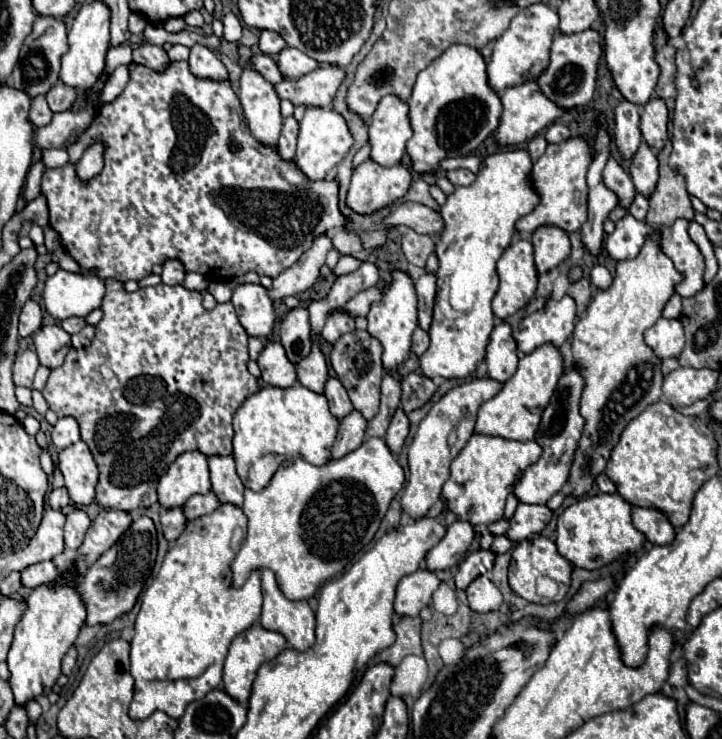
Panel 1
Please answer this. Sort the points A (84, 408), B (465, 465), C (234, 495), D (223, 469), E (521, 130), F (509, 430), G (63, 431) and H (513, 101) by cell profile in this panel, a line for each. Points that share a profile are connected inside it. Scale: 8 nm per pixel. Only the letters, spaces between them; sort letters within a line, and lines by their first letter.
A
B
C D
E H
F
G

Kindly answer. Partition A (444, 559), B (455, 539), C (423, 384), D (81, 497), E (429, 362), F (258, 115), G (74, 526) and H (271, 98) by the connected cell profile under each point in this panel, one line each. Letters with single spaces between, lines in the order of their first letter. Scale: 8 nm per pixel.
A B
C
D
E
F H
G

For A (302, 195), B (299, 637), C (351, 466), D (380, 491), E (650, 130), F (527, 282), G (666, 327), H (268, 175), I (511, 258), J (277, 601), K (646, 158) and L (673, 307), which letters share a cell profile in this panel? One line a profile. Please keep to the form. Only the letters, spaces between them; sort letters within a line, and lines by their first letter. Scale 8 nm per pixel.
A H
B J
C D
E
F I
G
K
L

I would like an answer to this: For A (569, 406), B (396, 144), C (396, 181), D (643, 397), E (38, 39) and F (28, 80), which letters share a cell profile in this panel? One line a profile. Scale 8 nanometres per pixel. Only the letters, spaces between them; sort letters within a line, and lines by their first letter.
A
B
C
D
E F

